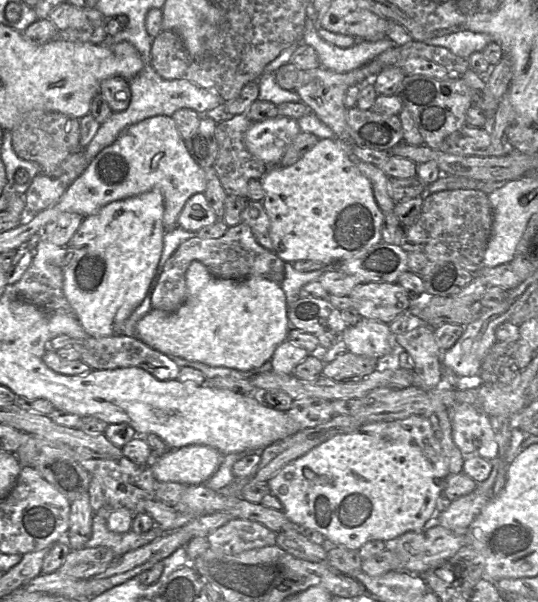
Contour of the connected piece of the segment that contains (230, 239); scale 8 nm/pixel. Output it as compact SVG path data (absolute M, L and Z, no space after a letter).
M241 222L229 227L226 233L218 239L201 239L195 236L181 243L164 264L163 271L152 291L153 309L172 313L186 301L186 271L193 261L202 263L216 278L240 280L257 276L278 285L281 285L285 278L285 262L274 251L261 246L251 228Z

